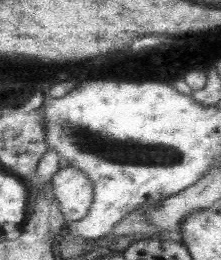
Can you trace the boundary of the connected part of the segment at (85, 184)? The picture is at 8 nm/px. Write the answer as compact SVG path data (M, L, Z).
M67 166L49 179L52 195L66 225L82 219L93 200L92 184L85 173Z

